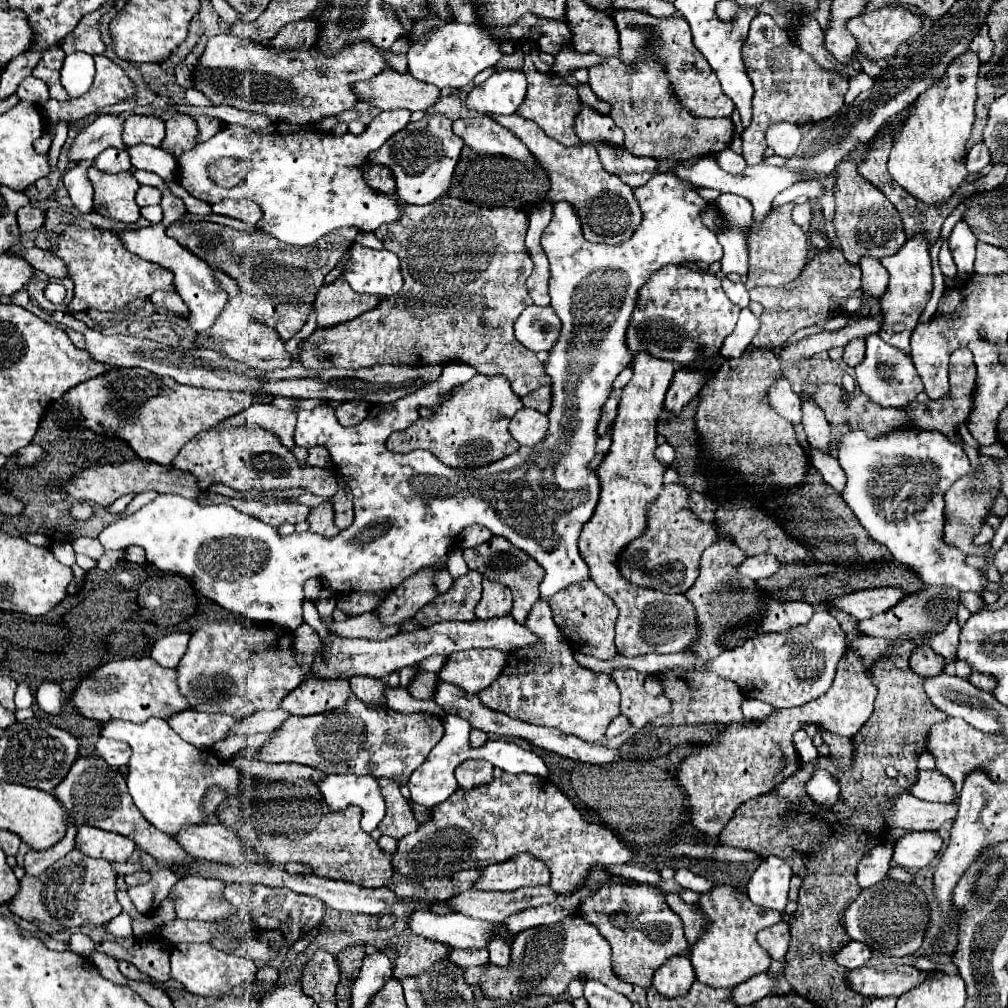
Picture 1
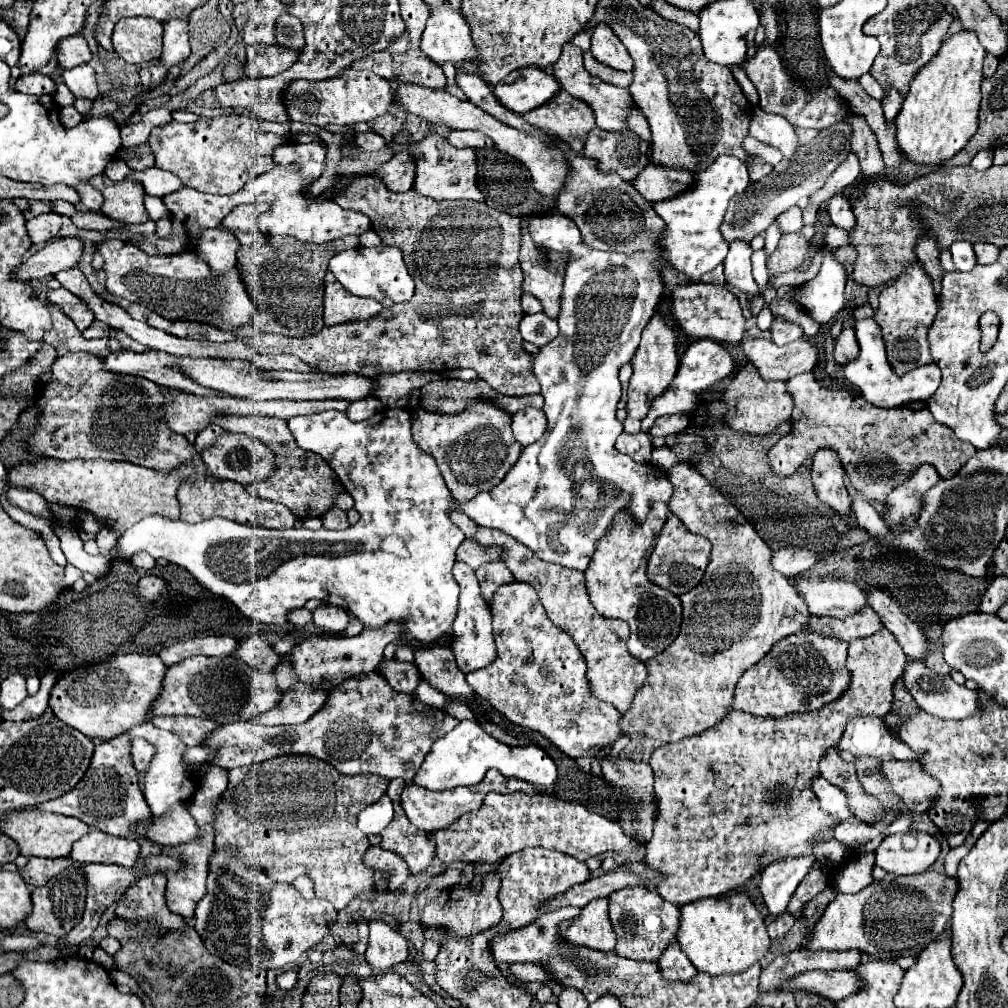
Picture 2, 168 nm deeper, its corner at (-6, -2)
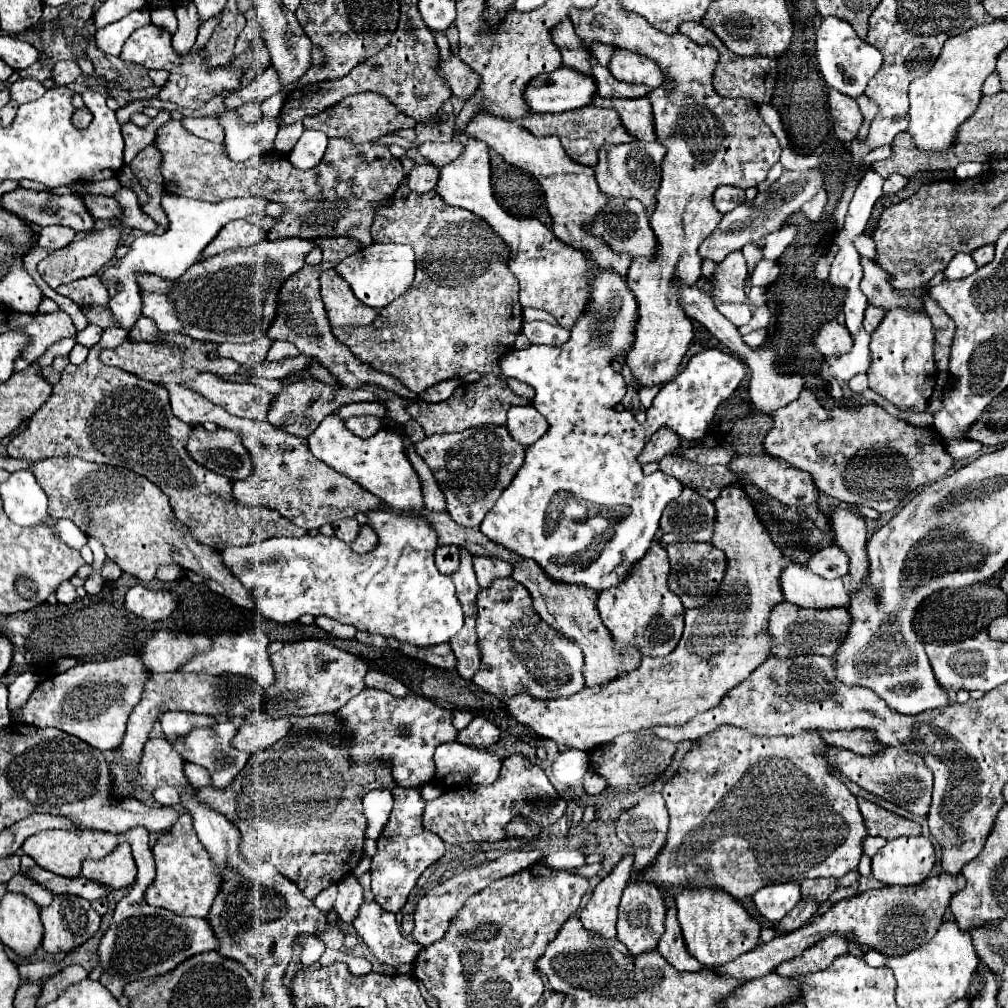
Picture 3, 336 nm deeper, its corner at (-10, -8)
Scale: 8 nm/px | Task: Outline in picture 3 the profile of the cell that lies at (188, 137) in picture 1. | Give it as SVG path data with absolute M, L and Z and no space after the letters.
M177 120L165 122L157 132L161 150L161 176L167 192L219 202L239 196L261 196L269 202L283 204L283 214L269 230L269 240L281 238L355 238L369 246L371 224L377 208L387 206L405 174L401 162L391 156L383 144L353 144L343 138L331 138L323 162L311 170L295 168L287 156L271 152L247 162L233 162L225 156L223 144L189 134Z

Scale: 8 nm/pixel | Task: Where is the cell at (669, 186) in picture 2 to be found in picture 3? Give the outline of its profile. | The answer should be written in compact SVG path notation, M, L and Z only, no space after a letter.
M719 186L715 190L713 202L715 202L715 206L717 206L717 210L721 214L727 214L735 206L739 206L739 204L745 202L745 190L743 188L735 188L735 186Z

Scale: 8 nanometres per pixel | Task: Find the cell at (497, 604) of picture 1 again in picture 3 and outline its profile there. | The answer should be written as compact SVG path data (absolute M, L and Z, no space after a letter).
M473 556L473 568L481 588L491 586L491 582L497 578L509 578L513 570L513 566L501 558L481 558L481 556Z

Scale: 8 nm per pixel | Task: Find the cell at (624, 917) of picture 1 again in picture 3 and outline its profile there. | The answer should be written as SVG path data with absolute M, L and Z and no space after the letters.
M631 880L627 884L627 888L623 890L623 898L621 898L621 904L619 904L617 938L629 948L631 954L641 954L645 950L653 950L653 948L657 948L657 942L665 932L663 920L665 920L663 894L657 890L657 886L653 886L649 882Z

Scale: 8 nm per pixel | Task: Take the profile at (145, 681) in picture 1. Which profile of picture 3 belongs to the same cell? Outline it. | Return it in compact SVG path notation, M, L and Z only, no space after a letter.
M119 656L103 662L83 662L61 674L55 674L37 684L27 706L13 710L17 722L35 728L61 728L63 732L81 738L83 742L103 752L117 748L123 742L125 726L131 710L139 704L143 686L151 672L143 666L139 656Z

